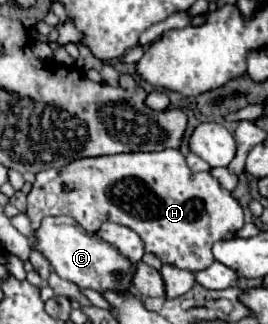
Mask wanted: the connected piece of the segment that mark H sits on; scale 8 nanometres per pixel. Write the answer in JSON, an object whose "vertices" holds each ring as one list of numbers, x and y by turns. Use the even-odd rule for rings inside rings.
{"vertices":[[178,149,74,159,60,169,38,173,32,191,28,193,28,217,32,221,32,229,38,229,40,221,48,215,68,215,90,233,96,233,104,221,126,225,140,235,146,253,156,255,164,265,174,265,186,271,206,269,214,261,210,251,212,245,222,239,234,239,234,233,244,225,244,211,240,203,222,189,208,171,192,173]]}

